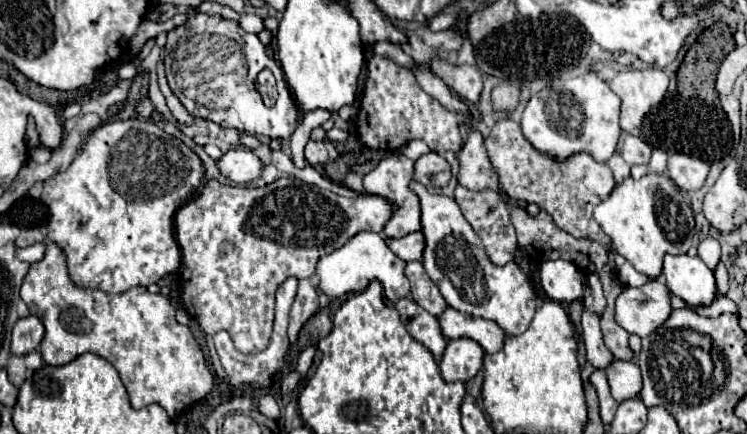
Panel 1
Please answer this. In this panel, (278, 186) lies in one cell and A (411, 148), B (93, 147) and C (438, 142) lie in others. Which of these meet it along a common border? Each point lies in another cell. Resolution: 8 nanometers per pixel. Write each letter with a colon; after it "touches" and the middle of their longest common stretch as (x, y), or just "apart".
A: apart
B: touches (175, 230)
C: apart

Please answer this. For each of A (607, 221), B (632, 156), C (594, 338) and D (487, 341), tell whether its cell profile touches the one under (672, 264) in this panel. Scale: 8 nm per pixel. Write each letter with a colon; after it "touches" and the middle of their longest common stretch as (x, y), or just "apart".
A: touches (670, 254)
B: apart
C: apart
D: apart

